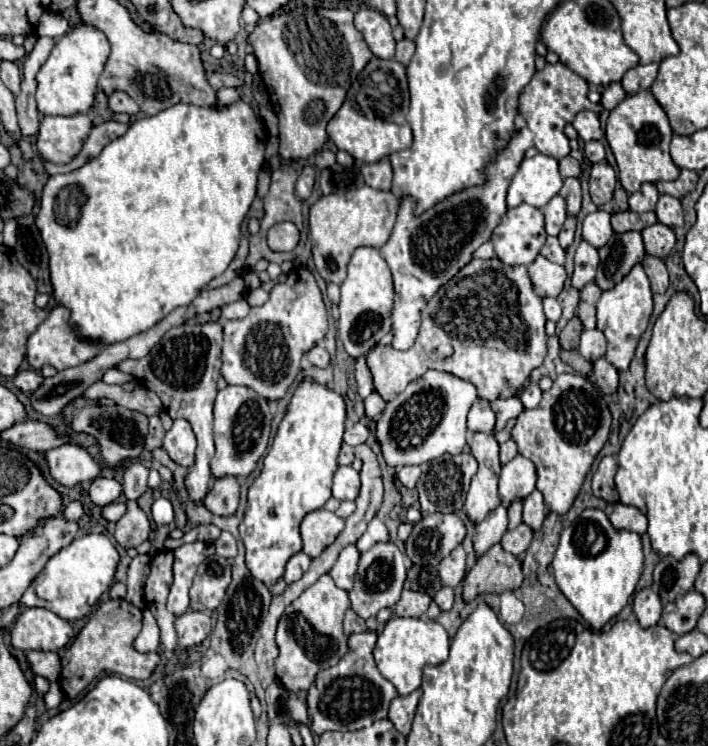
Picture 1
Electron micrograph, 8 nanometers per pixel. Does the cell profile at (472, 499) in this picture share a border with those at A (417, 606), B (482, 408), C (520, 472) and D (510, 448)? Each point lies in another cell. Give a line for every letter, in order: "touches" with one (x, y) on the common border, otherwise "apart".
A: apart
B: touches (481, 432)
C: touches (497, 486)
D: touches (498, 456)

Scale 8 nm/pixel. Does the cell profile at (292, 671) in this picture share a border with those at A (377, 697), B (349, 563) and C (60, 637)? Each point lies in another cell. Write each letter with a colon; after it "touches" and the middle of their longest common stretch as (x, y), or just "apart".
A: touches (329, 667)
B: touches (336, 584)
C: apart

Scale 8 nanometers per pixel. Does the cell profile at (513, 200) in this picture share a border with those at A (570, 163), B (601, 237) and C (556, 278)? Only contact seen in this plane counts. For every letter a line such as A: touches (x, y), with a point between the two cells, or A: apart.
A: touches (559, 171)
B: apart
C: apart

